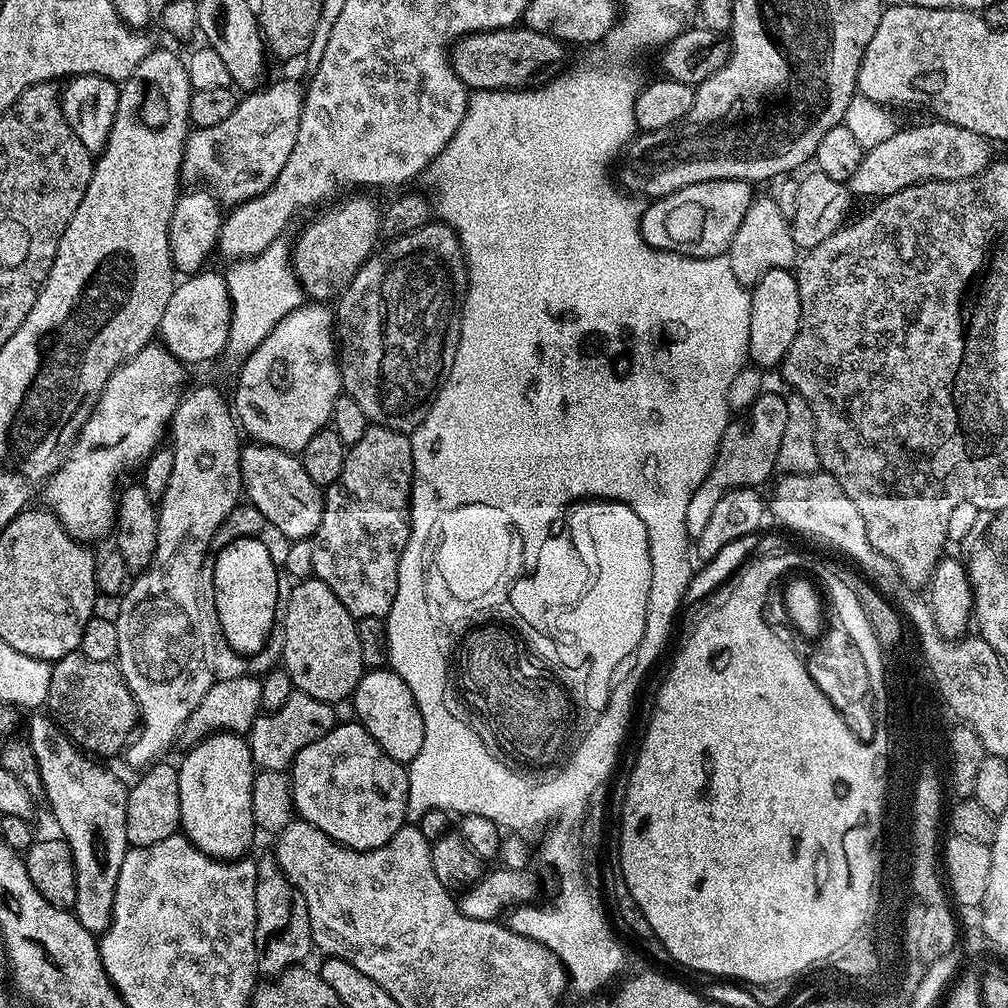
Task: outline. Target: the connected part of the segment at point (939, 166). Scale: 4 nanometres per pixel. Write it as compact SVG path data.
M933 119L931 123L920 124L917 128L901 127L894 134L894 138L886 138L886 142L867 149L862 162L858 162L858 170L854 170L852 177L846 181L848 191L852 193L853 197L883 198L906 186L920 184L924 180L965 180L988 167L993 159L993 145L985 136L974 134L974 130L966 130L962 126L947 124L944 120Z

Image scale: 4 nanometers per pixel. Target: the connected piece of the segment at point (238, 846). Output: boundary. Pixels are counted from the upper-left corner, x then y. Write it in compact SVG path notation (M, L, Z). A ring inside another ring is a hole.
M213 732L205 740L187 749L184 761L178 764L178 802L182 835L198 850L216 860L239 860L249 855L248 847L258 836L254 815L251 814L251 786L257 774L247 739L239 732Z

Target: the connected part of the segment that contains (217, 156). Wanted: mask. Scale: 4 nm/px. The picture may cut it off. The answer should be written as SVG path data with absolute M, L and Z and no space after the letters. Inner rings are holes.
M292 80L270 84L247 93L230 118L214 126L192 128L184 142L181 177L185 181L205 180L207 191L221 205L235 206L265 192L286 166L290 150L294 150L305 89Z

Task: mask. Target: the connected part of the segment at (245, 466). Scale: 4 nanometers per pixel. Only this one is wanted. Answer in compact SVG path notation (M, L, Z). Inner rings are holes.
M249 443L240 454L240 483L247 503L274 522L290 541L307 540L316 535L322 522L324 492L302 466L299 455L271 448L268 444Z

